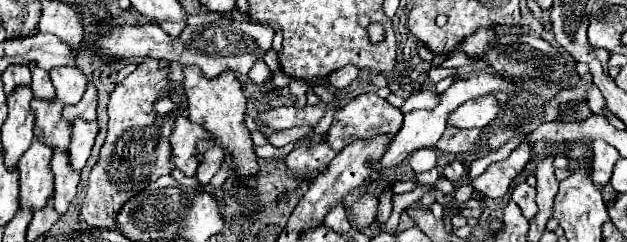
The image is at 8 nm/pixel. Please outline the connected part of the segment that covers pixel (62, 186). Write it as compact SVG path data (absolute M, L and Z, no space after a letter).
M54 150L50 170L54 174L54 210L58 214L64 214L76 196L76 186L80 182L80 172L74 172L68 166L68 154L62 150Z

